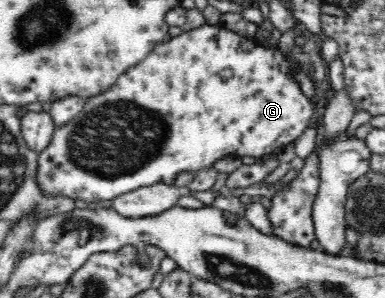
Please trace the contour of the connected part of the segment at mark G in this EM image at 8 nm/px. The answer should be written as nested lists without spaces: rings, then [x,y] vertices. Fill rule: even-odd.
[[[205,24],[193,30],[185,31],[176,38],[171,37],[162,43],[158,43],[150,51],[150,54],[142,59],[142,62],[121,74],[109,89],[87,99],[83,110],[76,115],[76,118],[68,122],[66,126],[57,128],[48,147],[38,153],[37,184],[45,198],[68,198],[74,202],[80,199],[88,204],[112,201],[122,194],[133,192],[138,188],[154,186],[154,184],[172,186],[175,184],[176,177],[181,173],[191,172],[194,174],[212,167],[218,160],[229,155],[238,158],[244,156],[262,158],[266,155],[278,154],[286,144],[296,141],[305,132],[312,119],[312,112],[314,112],[314,99],[302,93],[298,83],[290,77],[288,61],[284,59],[284,55],[280,53],[278,48],[266,48],[257,39],[240,36],[240,34],[220,25]]]

